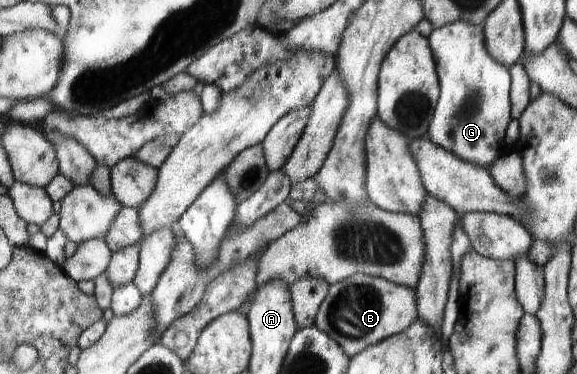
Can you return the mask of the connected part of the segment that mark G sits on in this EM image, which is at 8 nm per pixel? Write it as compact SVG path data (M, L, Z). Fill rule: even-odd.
M459 19L444 27L434 28L430 33L428 39L435 59L440 95L427 137L433 141L433 144L440 145L460 157L461 160L488 169L507 150L505 132L512 115L509 114L511 78L509 78L509 69L493 60L488 53L487 45L484 43L483 28L484 26L481 25L473 25L471 21Z

